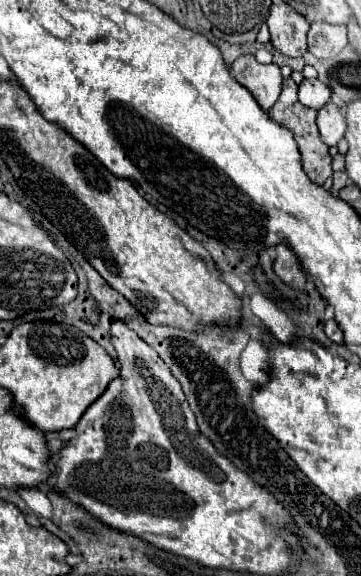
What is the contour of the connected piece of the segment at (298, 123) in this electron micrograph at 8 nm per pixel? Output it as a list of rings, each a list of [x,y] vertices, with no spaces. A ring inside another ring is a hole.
[[[285,78],[285,80],[283,80],[283,92],[281,92],[277,104],[271,108],[269,116],[271,116],[277,124],[281,124],[283,128],[287,128],[287,130],[293,132],[295,142],[297,142],[299,152],[301,152],[301,158],[303,158],[303,170],[305,170],[305,174],[309,176],[311,182],[315,182],[315,184],[321,186],[321,184],[323,184],[327,178],[331,178],[331,174],[333,174],[333,168],[331,168],[333,158],[331,158],[331,154],[329,154],[329,146],[321,140],[319,128],[317,128],[317,124],[315,124],[315,114],[317,114],[315,110],[305,108],[305,106],[299,104],[299,100],[297,100],[297,84],[295,84],[291,78]]]

